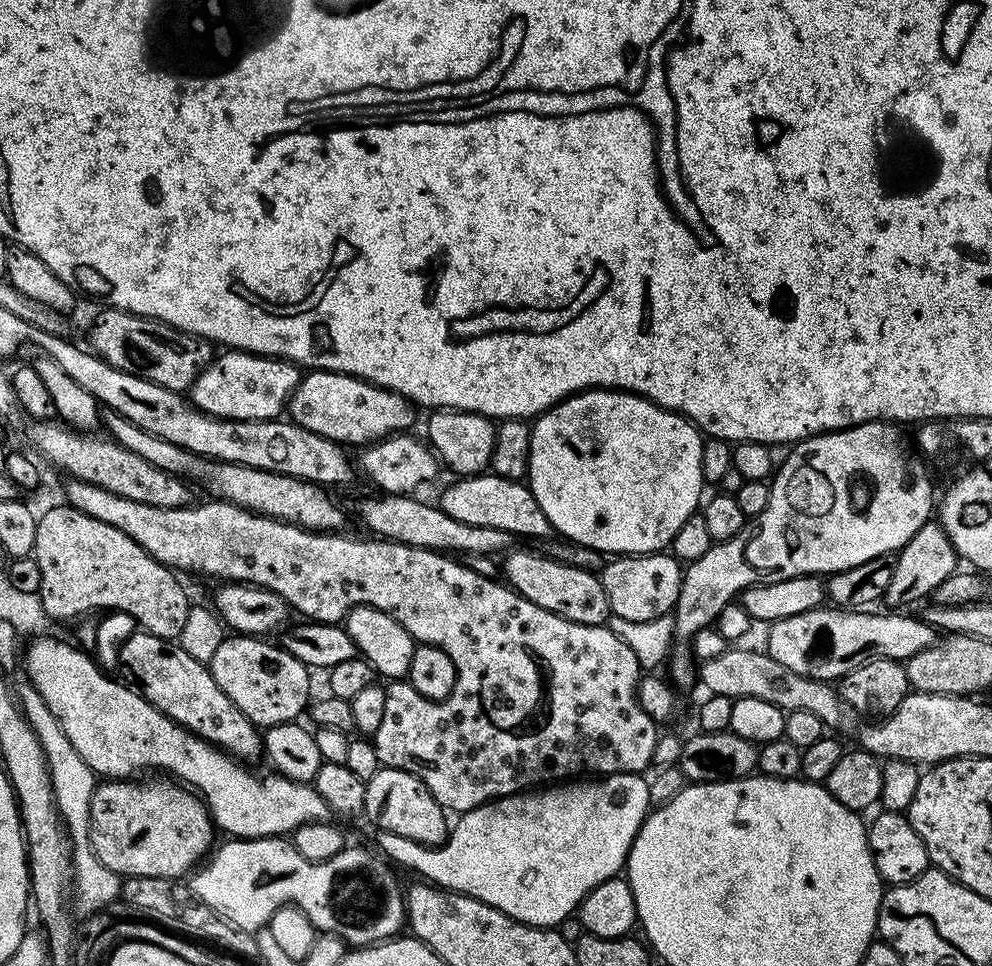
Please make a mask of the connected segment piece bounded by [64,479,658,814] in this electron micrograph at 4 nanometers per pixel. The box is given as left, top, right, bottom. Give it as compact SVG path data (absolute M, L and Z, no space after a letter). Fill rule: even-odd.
M69 479L67 483L64 496L71 507L77 508L82 514L90 514L90 518L98 518L98 522L106 522L106 526L114 526L114 530L122 530L122 534L134 538L134 542L138 542L138 546L142 546L146 554L150 554L167 568L179 570L181 573L197 572L200 576L213 576L216 582L252 584L256 588L265 588L286 601L293 613L301 612L305 621L317 624L340 624L352 609L361 608L365 604L390 614L390 618L397 620L411 634L413 640L446 650L456 667L456 685L452 693L444 700L431 700L422 698L422 694L418 694L418 690L414 690L414 686L408 683L407 679L391 681L384 688L386 703L374 743L383 767L397 768L414 774L424 782L432 797L449 813L463 814L472 808L479 808L482 804L498 800L501 796L515 796L549 782L568 782L573 778L587 777L589 774L595 774L597 777L610 776L613 772L640 774L645 771L643 768L651 762L652 755L656 752L658 725L650 718L650 714L646 714L646 710L642 710L642 706L636 700L636 687L642 675L640 663L638 658L634 658L634 650L630 650L630 646L626 646L626 642L622 642L622 638L618 638L618 634L611 627L608 629L604 624L586 626L570 622L566 618L558 618L558 614L550 614L550 610L542 610L542 606L534 606L534 602L522 598L514 589L508 587L507 583L496 578L483 577L462 564L459 559L434 552L431 548L412 548L409 544L395 544L393 540L379 538L363 540L360 536L343 536L345 533L340 530L314 532L311 528L301 528L299 524L290 524L286 520L275 520L273 516L262 516L248 508L240 508L236 504L215 498L209 499L209 504L196 502L191 508L162 510L162 506L146 506L146 502L134 502L134 498L110 494L110 490L102 490L102 486L94 486L90 482Z

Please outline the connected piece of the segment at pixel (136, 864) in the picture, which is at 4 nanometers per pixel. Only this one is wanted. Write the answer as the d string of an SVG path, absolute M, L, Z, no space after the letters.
M108 780L97 783L90 802L90 842L94 854L102 866L114 870L122 878L187 877L213 847L214 825L207 804L195 791L176 782L132 783L136 782Z

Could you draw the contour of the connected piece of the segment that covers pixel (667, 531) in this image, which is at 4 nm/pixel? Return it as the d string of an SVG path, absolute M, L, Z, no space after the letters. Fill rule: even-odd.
M585 388L583 392L576 392L560 400L553 408L547 408L531 421L530 427L532 437L526 483L538 506L542 506L542 514L550 518L553 529L557 533L561 532L565 541L579 544L581 548L592 548L601 554L651 554L667 549L674 534L678 534L682 522L697 515L701 507L700 491L705 491L706 488L702 478L702 446L705 437L688 417L678 412L669 412L667 408L659 408L654 401L647 400L644 396L635 396L633 392L622 392L614 388Z

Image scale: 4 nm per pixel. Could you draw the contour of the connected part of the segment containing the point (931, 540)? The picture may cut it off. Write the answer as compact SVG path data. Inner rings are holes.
M939 522L926 523L895 557L890 574L890 586L886 586L883 603L892 607L889 609L904 610L907 609L904 608L907 604L916 604L919 600L927 601L934 589L946 582L946 578L953 576L956 571L958 557L946 530Z

